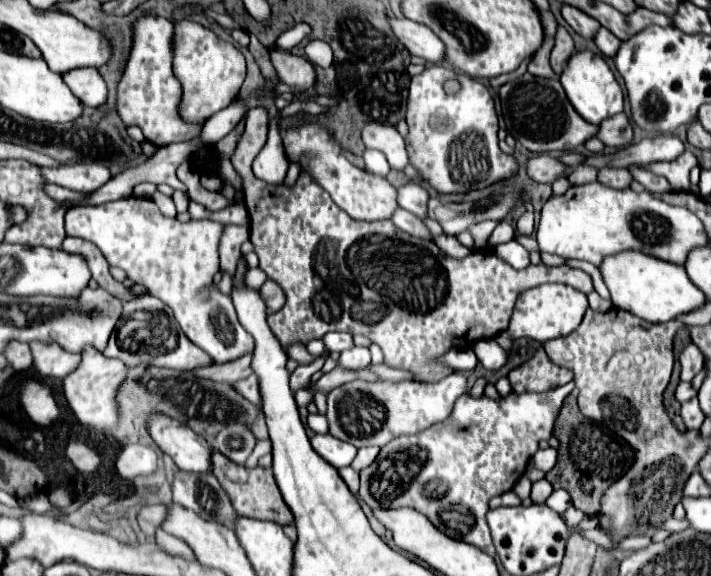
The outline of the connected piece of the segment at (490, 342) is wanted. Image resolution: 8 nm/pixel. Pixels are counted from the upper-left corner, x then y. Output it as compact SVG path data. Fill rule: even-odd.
M494 338L476 341L473 347L478 361L489 371L496 371L506 363L506 351L496 343Z

